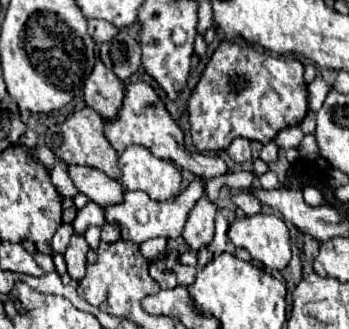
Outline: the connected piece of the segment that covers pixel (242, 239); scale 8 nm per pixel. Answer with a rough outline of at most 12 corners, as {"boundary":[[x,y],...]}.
{"boundary":[[273,214],[235,220],[235,246],[273,270],[291,260],[291,236]]}

